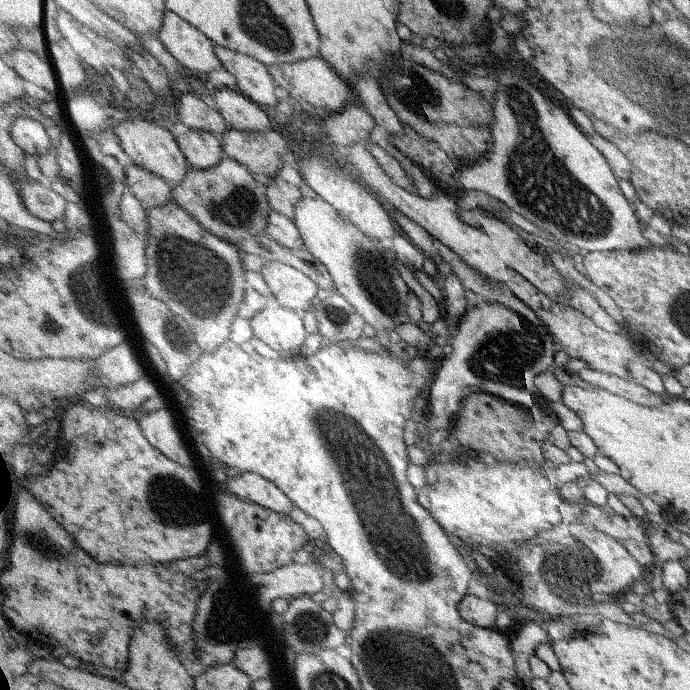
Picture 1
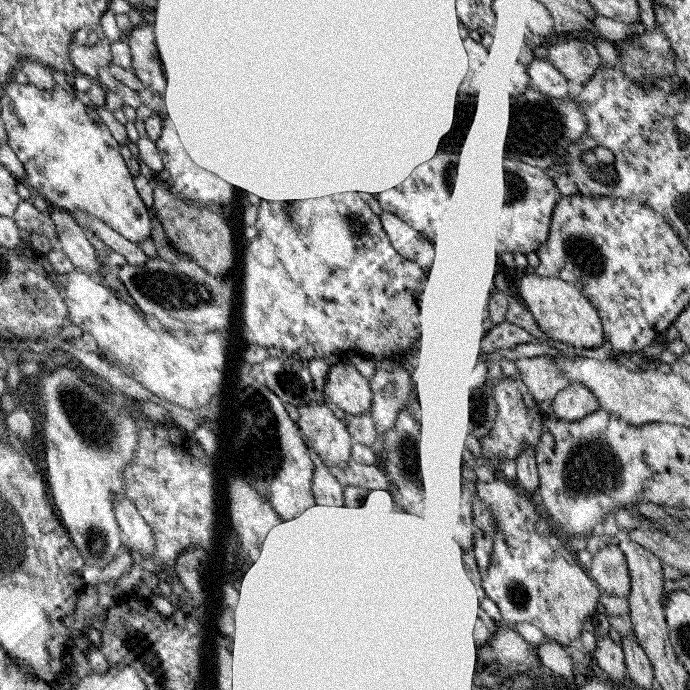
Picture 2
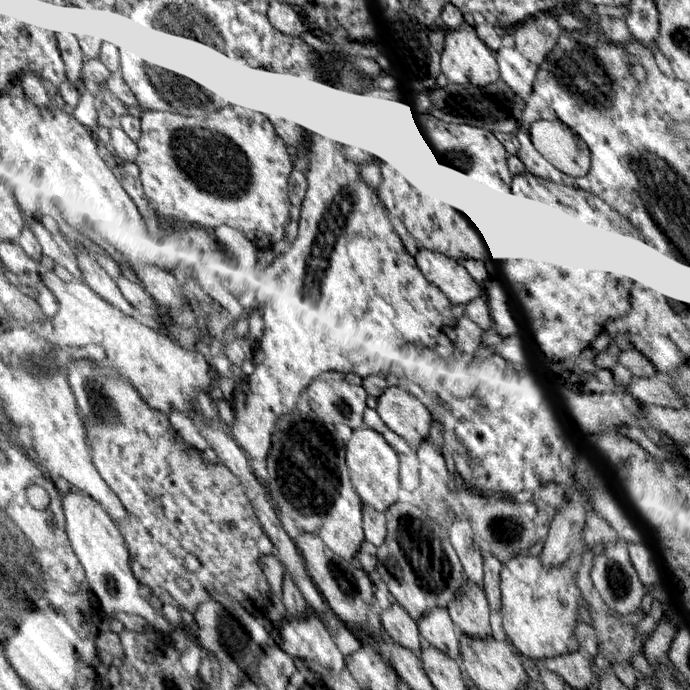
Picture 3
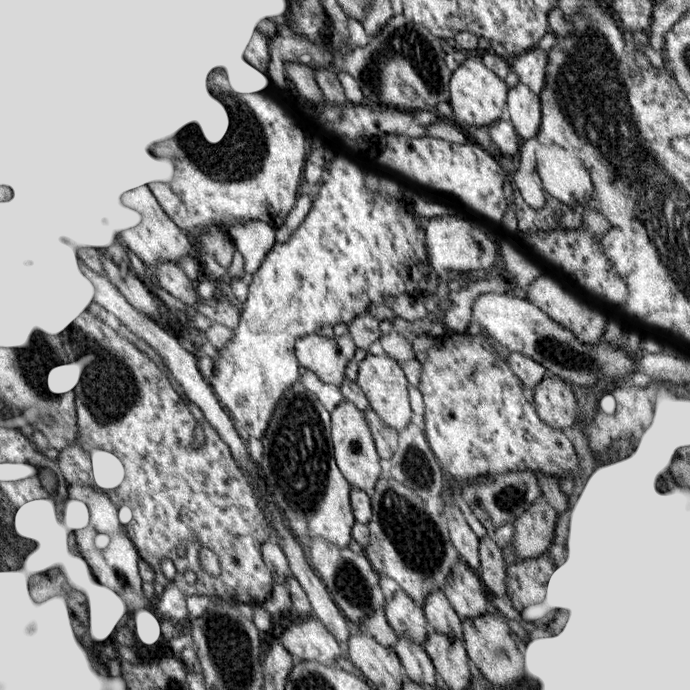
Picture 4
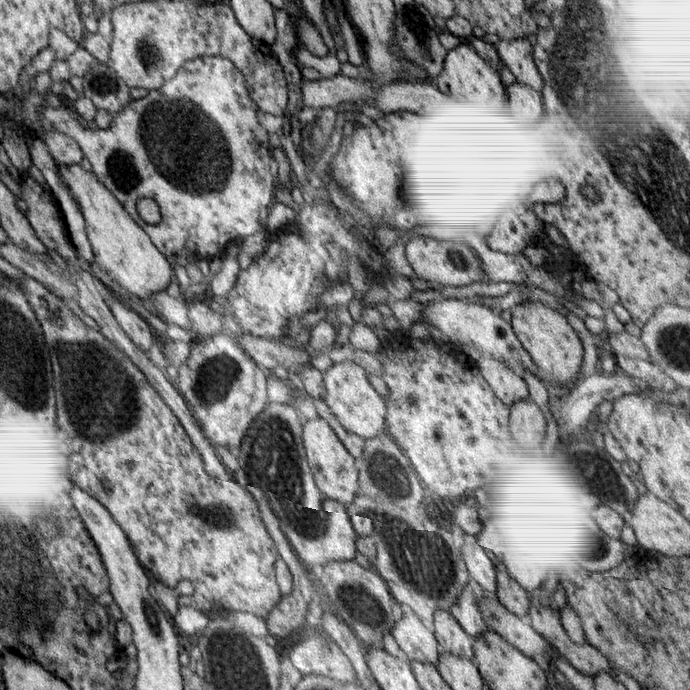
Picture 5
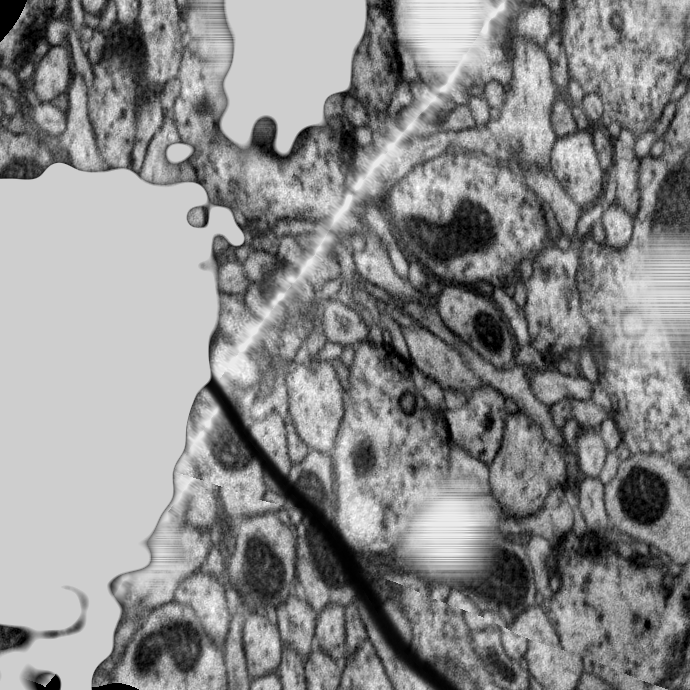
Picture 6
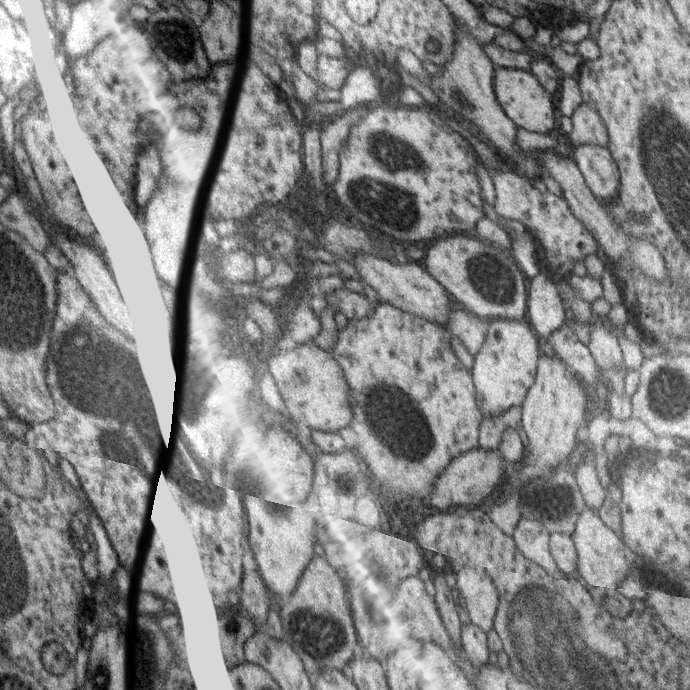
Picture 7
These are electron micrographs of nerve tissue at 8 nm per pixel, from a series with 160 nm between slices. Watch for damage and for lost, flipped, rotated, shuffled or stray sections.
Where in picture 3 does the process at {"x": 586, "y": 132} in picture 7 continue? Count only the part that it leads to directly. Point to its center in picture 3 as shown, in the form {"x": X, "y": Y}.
{"x": 534, "y": 39}

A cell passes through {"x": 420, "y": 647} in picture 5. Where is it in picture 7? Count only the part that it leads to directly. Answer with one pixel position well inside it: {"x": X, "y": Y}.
{"x": 369, "y": 680}

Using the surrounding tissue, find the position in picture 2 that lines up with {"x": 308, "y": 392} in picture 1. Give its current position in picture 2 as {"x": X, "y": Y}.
{"x": 333, "y": 317}

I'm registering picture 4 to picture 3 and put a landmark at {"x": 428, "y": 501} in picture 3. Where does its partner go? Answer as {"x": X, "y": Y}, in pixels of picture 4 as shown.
{"x": 419, "y": 475}

